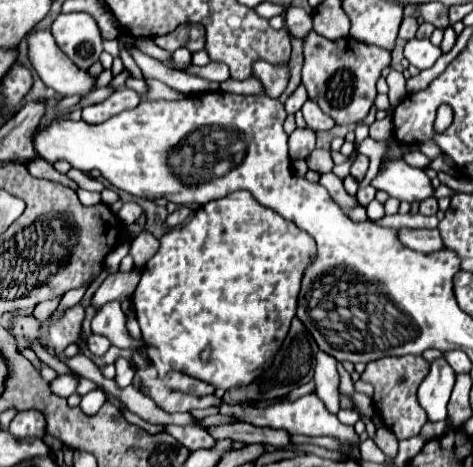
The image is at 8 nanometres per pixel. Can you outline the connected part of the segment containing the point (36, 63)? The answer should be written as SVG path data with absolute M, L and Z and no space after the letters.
M33 28L27 36L27 58L37 76L63 96L91 92L95 78L87 70L79 70L57 46L51 32Z

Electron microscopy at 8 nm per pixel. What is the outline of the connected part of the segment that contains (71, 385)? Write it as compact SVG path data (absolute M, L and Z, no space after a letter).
M63 374L57 380L53 380L53 392L57 396L63 396L63 398L69 398L75 392L75 386L77 386L77 380L73 376Z

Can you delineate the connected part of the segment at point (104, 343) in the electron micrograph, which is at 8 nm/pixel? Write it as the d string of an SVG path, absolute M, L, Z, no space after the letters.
M91 334L91 336L89 336L89 350L91 350L91 352L95 352L97 356L105 354L109 346L111 346L111 342L109 342L107 338L97 336L97 334Z

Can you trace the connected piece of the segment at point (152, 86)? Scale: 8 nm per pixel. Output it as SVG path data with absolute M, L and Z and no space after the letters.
M145 78L147 82L147 94L143 96L143 100L167 100L167 102L175 102L175 100L183 100L183 98L189 98L187 94L183 92L177 92L173 88L169 88L167 84L159 82L159 80L153 80L153 78Z

